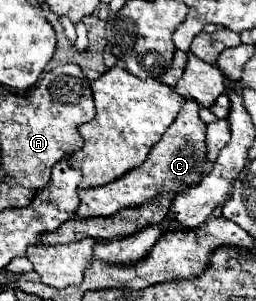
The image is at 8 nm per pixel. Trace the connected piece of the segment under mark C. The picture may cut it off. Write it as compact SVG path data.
M187 99L181 113L173 121L173 125L165 131L161 141L149 151L149 157L137 167L119 177L117 181L97 187L97 189L79 189L81 205L77 209L77 217L111 217L119 213L119 209L145 205L163 193L179 193L201 181L211 169L211 161L207 159L207 143L205 143L205 123L199 117L199 105L193 99Z

